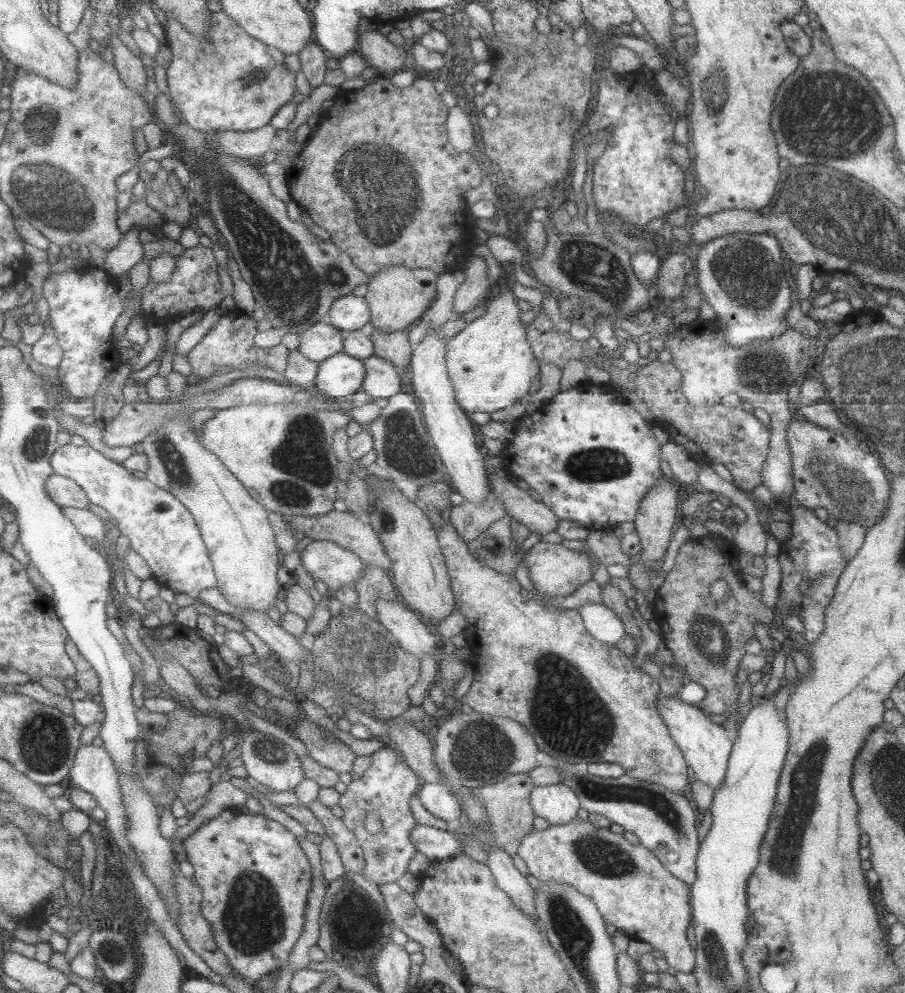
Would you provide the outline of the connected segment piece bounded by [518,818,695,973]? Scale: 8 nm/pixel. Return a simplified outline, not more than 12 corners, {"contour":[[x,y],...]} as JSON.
{"contour":[[579,818],[533,830],[539,881],[691,973],[687,883],[649,849]]}

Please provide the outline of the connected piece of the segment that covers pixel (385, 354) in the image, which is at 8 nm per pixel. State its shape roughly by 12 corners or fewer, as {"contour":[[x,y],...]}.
{"contour":[[408,331],[388,334],[369,334],[375,354],[399,369],[410,364]]}

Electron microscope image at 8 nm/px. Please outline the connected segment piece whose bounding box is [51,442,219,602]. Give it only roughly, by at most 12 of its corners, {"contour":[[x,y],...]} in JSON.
{"contour":[[90,444],[59,446],[75,479],[174,593],[218,587],[195,517]]}

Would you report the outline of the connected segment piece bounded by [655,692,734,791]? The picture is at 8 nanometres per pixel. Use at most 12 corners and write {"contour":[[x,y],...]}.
{"contour":[[658,693],[692,780],[717,790],[732,735],[701,708]]}

